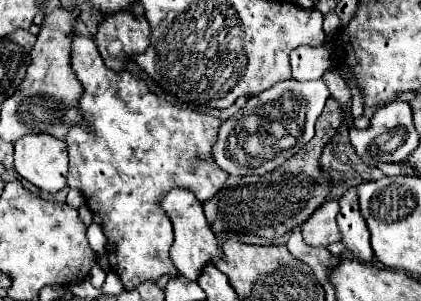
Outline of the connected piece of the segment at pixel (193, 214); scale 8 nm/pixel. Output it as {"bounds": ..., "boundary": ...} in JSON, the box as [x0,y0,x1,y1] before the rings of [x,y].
{"bounds":[161,189,221,281],"boundary":[[[175,189],[163,199],[161,207],[171,217],[171,223],[173,223],[173,229],[175,229],[175,243],[171,245],[171,251],[169,251],[171,261],[175,265],[175,269],[179,271],[179,275],[183,275],[187,281],[197,281],[201,277],[203,269],[209,263],[213,263],[215,257],[221,257],[221,247],[219,247],[213,231],[205,223],[201,203],[197,201],[197,197],[191,191]]]}

